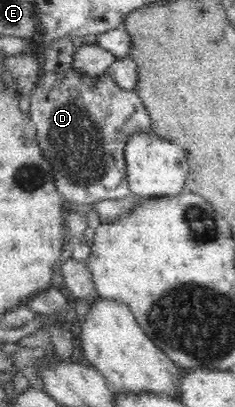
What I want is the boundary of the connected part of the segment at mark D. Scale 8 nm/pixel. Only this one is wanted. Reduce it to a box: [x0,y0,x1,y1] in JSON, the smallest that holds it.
[30,71,153,205]

